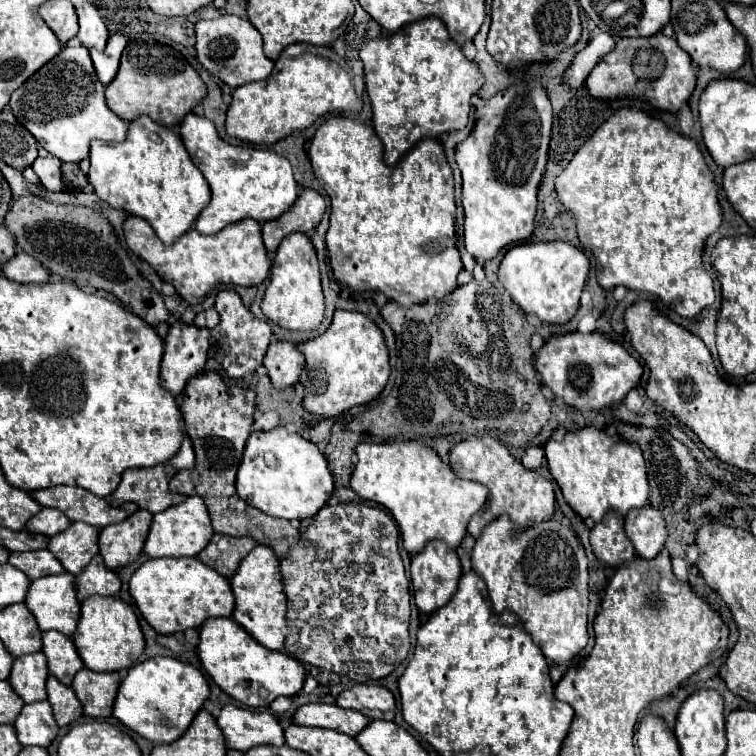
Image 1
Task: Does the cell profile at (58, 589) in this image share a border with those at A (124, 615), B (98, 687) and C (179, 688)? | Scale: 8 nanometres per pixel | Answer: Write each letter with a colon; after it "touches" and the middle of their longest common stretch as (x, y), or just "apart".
A: touches (78, 620)
B: apart
C: apart

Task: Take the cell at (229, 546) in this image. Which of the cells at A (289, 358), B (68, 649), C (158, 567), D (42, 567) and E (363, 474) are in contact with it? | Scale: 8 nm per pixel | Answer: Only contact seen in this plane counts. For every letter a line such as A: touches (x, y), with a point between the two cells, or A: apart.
A: apart
B: apart
C: touches (212, 568)
D: apart
E: apart

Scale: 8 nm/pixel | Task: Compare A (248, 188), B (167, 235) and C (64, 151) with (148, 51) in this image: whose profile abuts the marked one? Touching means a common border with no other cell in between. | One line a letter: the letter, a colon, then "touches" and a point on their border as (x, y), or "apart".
A: touches (184, 117)
B: touches (151, 119)
C: touches (111, 109)

